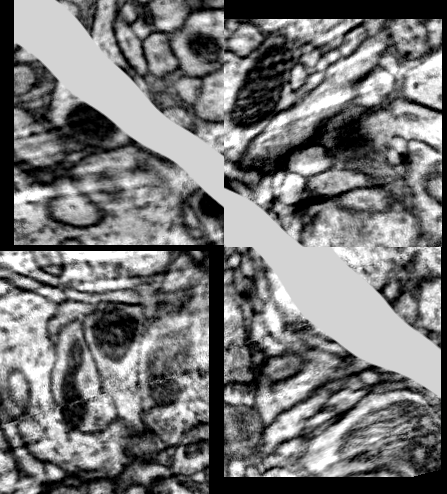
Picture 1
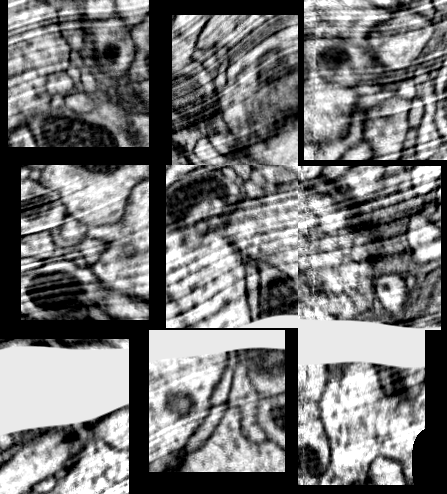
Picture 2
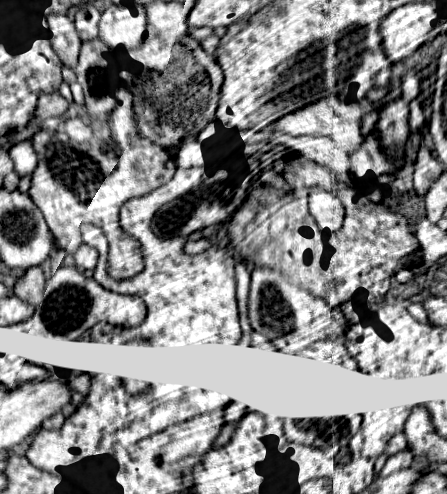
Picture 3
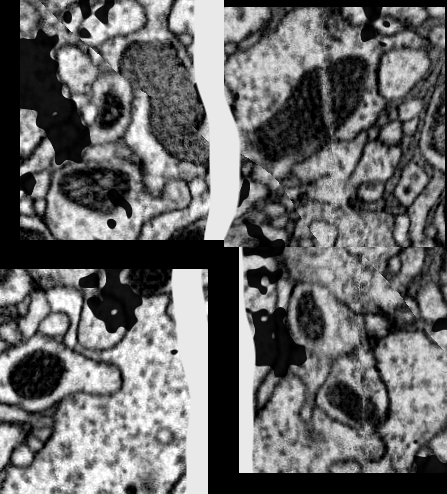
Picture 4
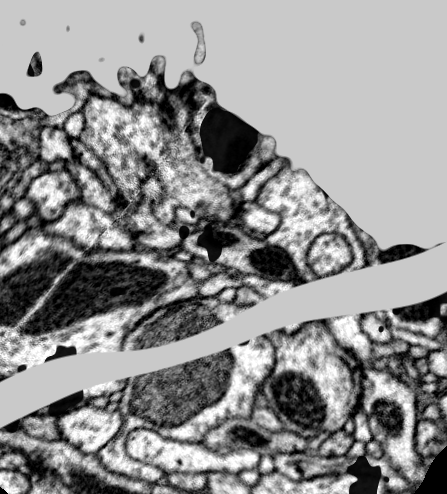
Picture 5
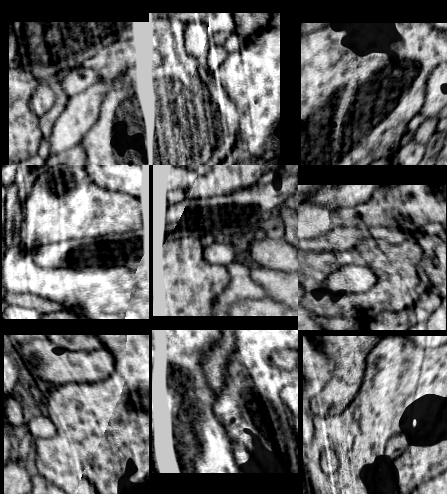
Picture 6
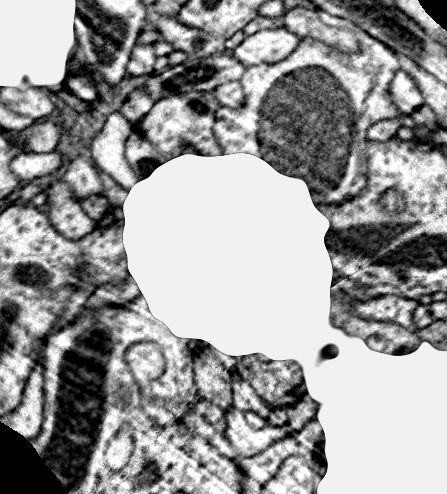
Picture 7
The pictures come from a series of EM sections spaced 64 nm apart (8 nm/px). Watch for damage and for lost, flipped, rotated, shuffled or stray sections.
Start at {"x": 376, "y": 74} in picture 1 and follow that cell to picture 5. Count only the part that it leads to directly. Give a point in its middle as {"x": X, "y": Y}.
{"x": 237, "y": 432}

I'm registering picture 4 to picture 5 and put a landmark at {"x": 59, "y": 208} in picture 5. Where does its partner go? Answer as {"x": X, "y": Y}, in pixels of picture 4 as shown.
{"x": 373, "y": 151}

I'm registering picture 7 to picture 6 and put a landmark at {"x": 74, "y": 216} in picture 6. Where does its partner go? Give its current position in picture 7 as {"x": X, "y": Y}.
{"x": 176, "y": 139}

